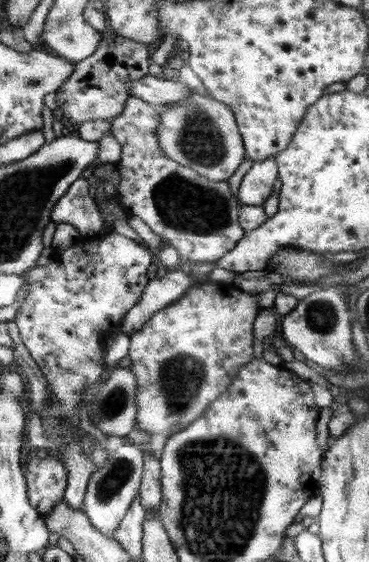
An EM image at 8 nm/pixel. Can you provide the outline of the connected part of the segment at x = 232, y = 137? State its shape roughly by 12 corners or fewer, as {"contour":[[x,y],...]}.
{"contour":[[209,94],[163,107],[165,156],[213,182],[246,158],[233,111]]}

